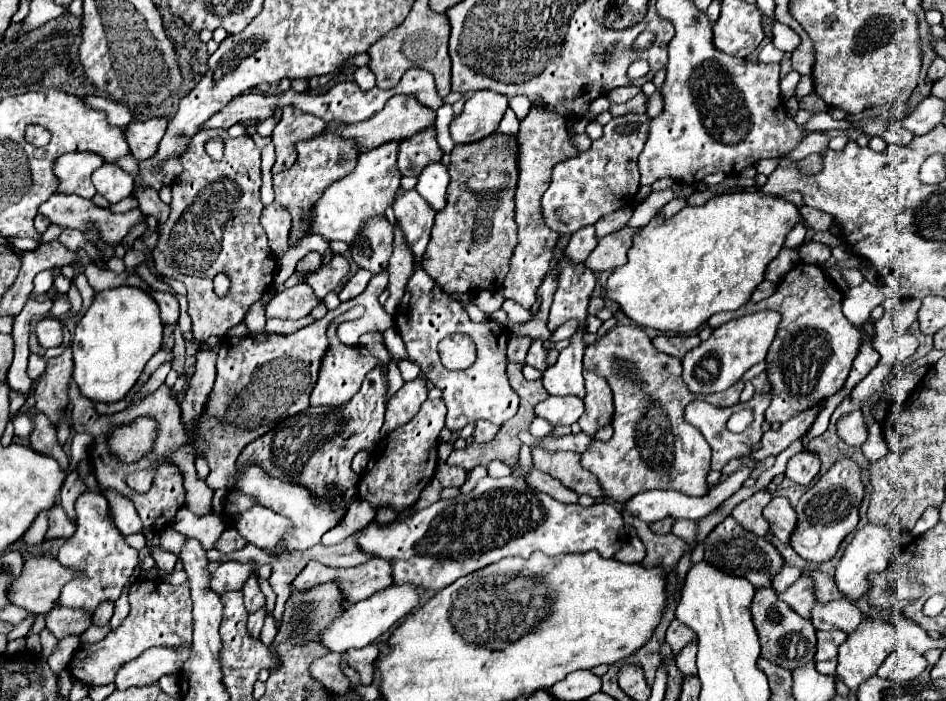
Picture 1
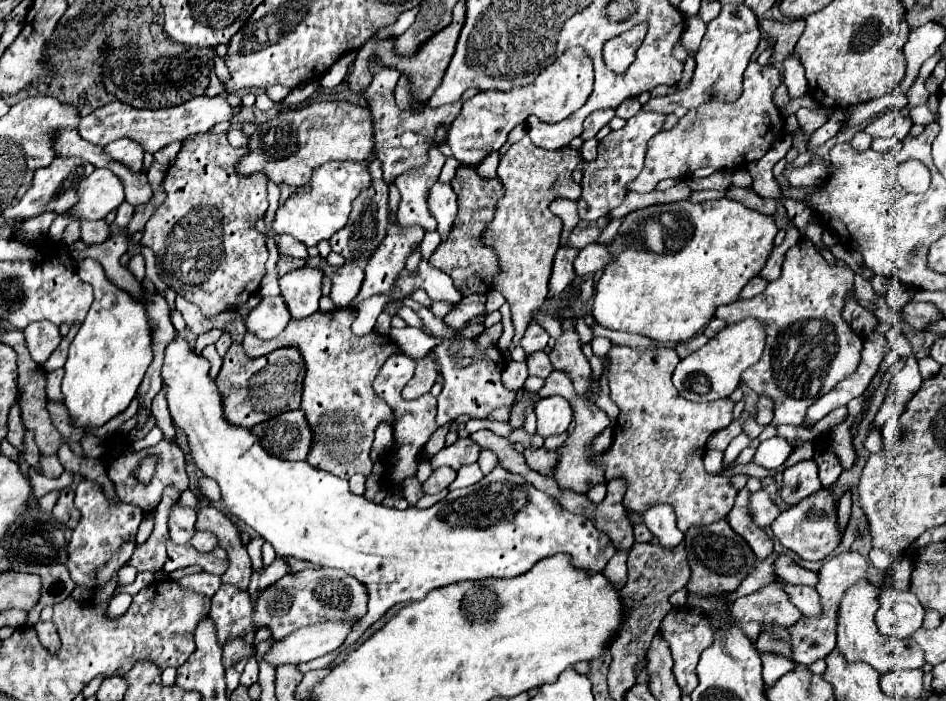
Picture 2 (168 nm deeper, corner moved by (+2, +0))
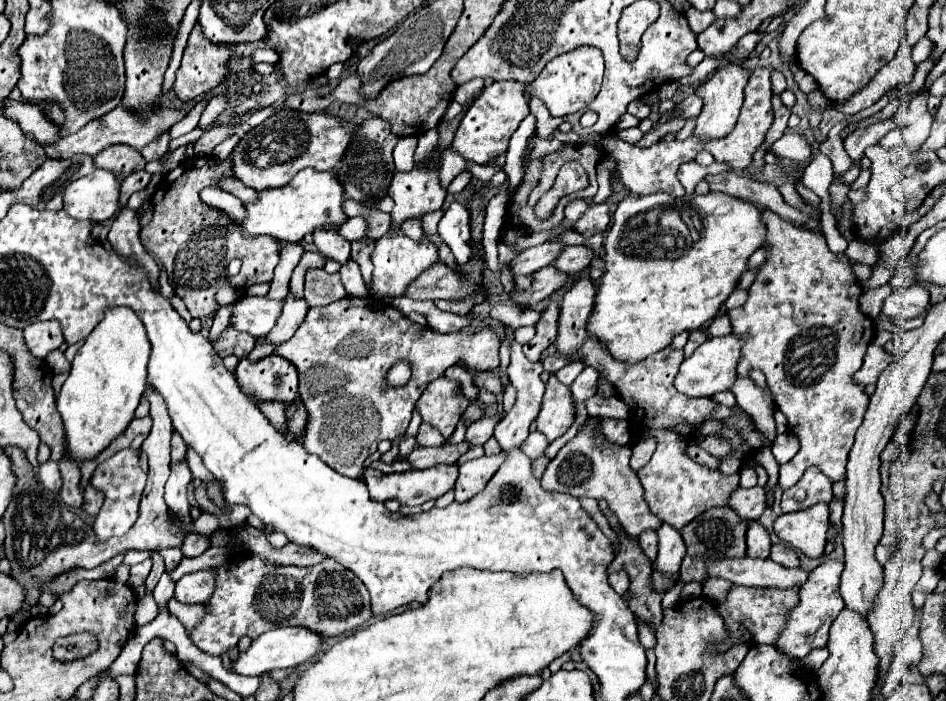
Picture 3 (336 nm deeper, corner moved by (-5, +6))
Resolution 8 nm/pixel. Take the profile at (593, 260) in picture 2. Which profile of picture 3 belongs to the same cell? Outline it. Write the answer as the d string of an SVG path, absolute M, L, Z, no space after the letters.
M566 246L550 266L566 274L578 274L592 262L592 250L586 246Z

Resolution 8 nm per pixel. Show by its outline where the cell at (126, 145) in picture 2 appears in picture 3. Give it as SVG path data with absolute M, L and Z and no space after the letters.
M110 146L106 150L102 150L98 156L92 158L94 160L94 166L96 168L102 168L102 170L110 170L116 174L118 182L122 184L132 172L136 170L142 170L146 166L146 160L140 156L138 150L130 148L130 146Z

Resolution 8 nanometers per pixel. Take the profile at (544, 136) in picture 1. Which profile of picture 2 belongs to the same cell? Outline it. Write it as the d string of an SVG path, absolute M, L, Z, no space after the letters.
M529 136L521 138L519 142L515 142L499 160L499 168L497 168L497 176L501 178L503 186L505 186L505 196L497 202L497 210L495 210L495 218L489 226L489 230L485 232L485 242L495 246L495 252L499 256L499 264L501 264L501 274L499 278L495 278L493 288L499 290L507 304L511 306L511 320L513 320L513 328L515 328L515 336L513 336L513 346L519 346L523 340L523 334L527 330L527 326L533 320L533 312L545 302L547 294L549 294L549 278L551 278L551 266L553 266L553 256L559 248L559 234L561 234L561 218L557 218L555 214L549 212L549 204L555 198L579 198L581 190L579 184L573 180L573 170L577 168L581 160L581 154L577 148L559 148L559 150L545 150L539 148L531 142Z

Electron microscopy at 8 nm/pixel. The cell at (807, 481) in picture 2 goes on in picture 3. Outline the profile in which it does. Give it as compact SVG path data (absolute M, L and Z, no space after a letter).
M808 468L806 474L794 488L788 488L782 496L782 512L798 512L806 510L818 502L830 504L832 500L832 484L818 472L818 468Z

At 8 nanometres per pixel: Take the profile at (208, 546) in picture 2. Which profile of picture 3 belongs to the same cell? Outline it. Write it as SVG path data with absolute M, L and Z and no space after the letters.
M190 532L190 534L186 534L186 536L184 536L180 550L182 550L182 556L196 558L196 556L200 556L208 546L210 546L210 544L208 544L208 538L204 538L204 536L200 536L200 534Z

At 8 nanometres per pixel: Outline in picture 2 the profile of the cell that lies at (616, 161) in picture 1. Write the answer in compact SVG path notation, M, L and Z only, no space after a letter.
M639 112L627 120L621 130L611 130L603 140L599 140L599 154L593 162L583 162L581 198L577 200L577 214L581 220L593 222L607 216L617 208L627 196L627 184L639 176L643 168L643 158L647 152L647 142L661 130L665 114L659 112Z

